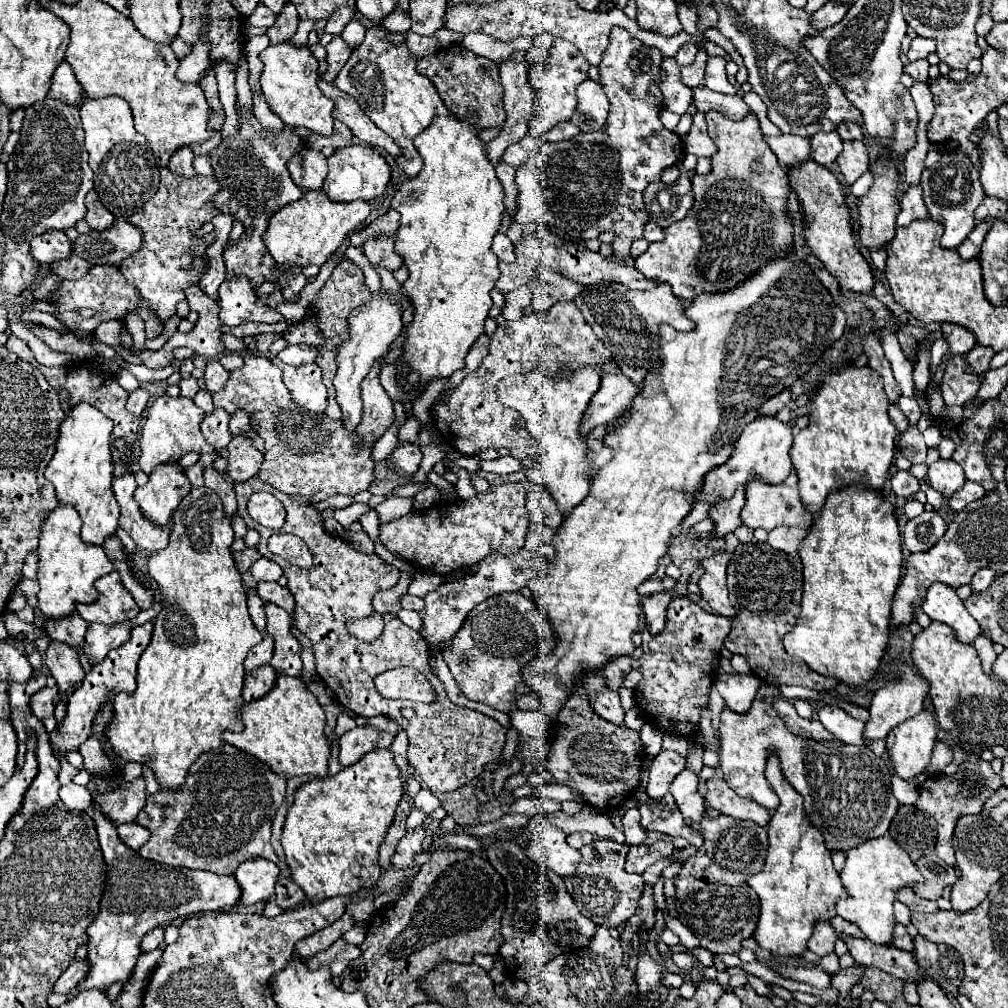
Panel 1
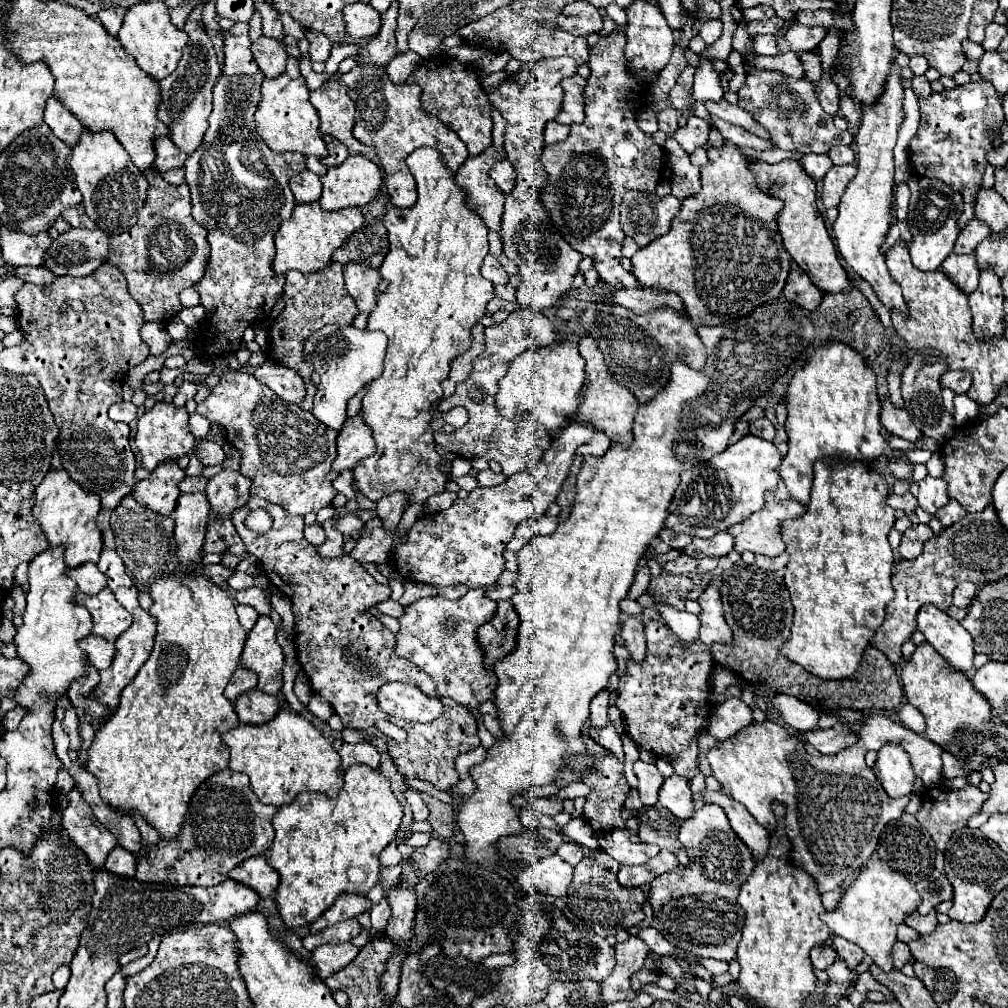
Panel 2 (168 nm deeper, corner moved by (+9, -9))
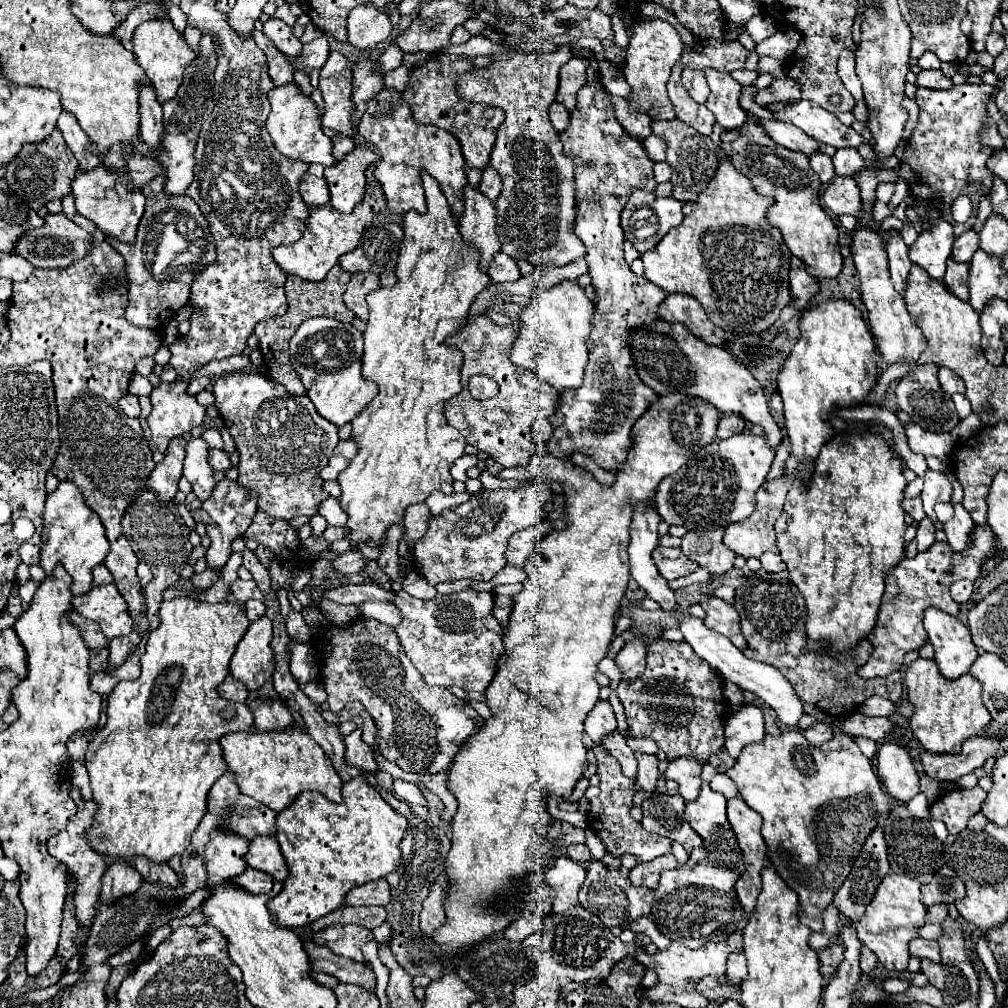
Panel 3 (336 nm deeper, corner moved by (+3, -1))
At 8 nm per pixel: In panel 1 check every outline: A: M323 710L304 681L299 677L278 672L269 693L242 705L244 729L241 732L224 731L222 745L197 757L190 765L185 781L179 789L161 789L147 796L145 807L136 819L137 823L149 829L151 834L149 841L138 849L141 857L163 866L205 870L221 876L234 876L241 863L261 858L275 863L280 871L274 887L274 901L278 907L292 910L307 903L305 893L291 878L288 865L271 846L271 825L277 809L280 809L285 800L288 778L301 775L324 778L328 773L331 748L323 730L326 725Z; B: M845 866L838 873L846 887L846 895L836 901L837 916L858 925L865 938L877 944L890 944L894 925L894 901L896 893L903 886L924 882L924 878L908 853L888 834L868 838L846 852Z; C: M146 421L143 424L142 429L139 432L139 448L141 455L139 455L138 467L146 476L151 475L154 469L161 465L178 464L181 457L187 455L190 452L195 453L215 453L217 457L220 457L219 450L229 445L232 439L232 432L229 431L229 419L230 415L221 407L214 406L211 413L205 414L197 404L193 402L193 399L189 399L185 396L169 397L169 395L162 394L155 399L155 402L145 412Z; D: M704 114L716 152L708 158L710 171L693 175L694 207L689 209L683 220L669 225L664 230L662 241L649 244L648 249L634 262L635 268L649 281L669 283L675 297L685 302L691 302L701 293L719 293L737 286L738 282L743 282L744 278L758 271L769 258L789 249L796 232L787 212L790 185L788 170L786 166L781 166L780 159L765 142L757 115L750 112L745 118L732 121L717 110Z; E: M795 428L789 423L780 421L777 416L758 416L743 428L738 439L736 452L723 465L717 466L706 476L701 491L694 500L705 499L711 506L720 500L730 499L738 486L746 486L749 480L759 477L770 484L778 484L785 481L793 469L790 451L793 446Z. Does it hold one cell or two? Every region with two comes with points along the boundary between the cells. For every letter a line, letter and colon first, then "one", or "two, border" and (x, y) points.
A: two, border (224, 742), (228, 742), (256, 756), (287, 778)
B: one
C: two, border (206, 414), (200, 420), (199, 428), (202, 436), (218, 450)
D: one
E: one

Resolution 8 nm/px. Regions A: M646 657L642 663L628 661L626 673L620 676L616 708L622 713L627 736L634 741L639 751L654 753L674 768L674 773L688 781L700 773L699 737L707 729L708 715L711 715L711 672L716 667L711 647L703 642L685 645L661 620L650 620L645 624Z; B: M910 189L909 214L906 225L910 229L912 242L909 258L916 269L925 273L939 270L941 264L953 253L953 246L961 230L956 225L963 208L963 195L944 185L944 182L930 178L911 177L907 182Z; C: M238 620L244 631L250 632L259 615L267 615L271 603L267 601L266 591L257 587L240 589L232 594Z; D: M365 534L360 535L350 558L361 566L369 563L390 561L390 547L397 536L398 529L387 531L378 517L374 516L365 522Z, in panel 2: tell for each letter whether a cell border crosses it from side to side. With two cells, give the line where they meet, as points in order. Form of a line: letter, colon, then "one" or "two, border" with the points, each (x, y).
A: one
B: one
C: two, border (235, 605), (250, 605), (258, 615)
D: one

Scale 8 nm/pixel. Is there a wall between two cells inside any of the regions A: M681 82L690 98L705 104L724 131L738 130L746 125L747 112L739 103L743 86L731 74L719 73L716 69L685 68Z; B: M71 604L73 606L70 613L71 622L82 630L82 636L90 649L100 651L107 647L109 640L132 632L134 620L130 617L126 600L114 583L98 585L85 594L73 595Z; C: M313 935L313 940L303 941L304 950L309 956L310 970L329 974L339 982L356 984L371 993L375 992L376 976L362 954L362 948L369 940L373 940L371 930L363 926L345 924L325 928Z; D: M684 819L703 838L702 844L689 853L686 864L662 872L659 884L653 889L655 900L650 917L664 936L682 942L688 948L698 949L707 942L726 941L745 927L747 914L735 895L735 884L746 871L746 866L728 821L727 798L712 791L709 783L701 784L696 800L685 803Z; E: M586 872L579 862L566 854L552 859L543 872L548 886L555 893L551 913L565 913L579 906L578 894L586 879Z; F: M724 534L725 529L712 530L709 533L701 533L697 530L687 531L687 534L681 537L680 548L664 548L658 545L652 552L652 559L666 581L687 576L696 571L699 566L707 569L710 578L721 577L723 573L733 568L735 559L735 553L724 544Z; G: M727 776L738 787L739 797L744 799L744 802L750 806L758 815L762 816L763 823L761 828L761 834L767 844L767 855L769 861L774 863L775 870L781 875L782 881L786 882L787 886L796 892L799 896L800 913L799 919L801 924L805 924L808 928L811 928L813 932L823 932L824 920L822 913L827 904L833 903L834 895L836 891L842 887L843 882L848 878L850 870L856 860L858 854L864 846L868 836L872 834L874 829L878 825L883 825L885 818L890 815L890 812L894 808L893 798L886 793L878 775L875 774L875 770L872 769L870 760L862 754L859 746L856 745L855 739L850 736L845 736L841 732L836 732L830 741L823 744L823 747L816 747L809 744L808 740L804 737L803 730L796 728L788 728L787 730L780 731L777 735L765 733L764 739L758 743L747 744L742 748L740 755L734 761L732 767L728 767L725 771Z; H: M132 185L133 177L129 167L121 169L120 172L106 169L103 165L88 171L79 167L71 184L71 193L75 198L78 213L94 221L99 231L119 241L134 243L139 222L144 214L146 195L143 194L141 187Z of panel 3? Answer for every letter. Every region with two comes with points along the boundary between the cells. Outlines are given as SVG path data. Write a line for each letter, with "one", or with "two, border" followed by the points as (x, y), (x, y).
A: two, border (703, 70), (709, 90), (705, 103)
B: two, border (73, 611), (95, 621), (102, 635), (108, 641)
C: two, border (311, 940), (318, 945), (326, 946), (338, 956), (351, 958), (355, 961), (364, 961)
D: one
E: one
F: two, border (680, 547), (691, 560), (699, 565)
G: one
H: one

